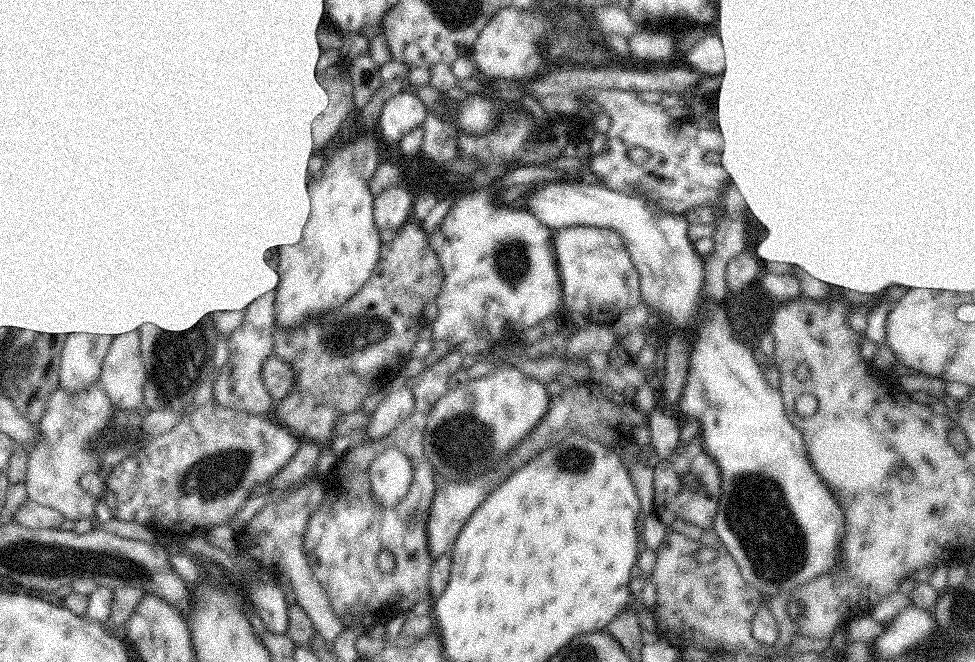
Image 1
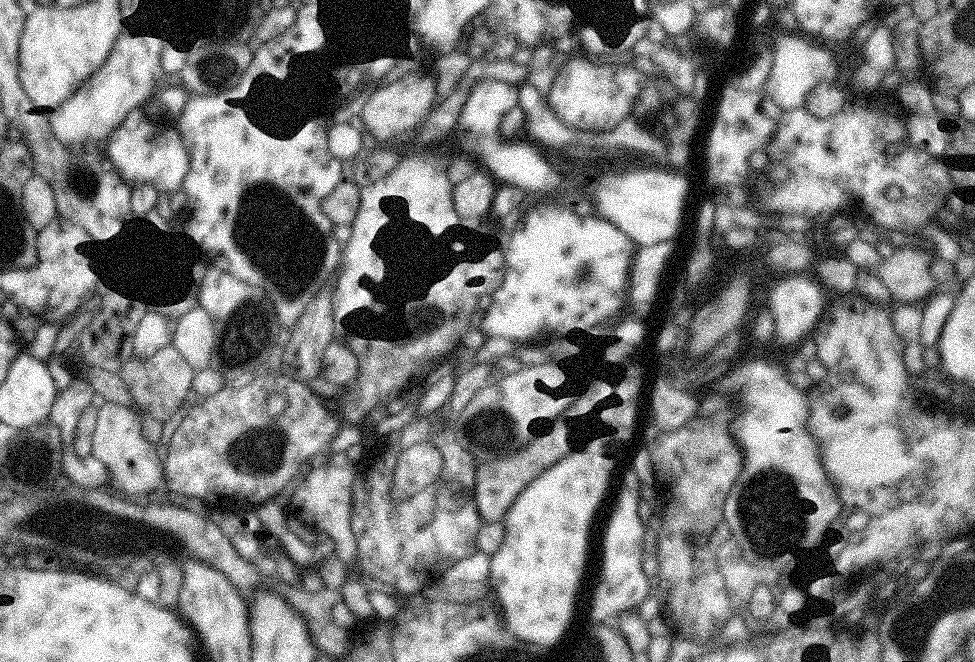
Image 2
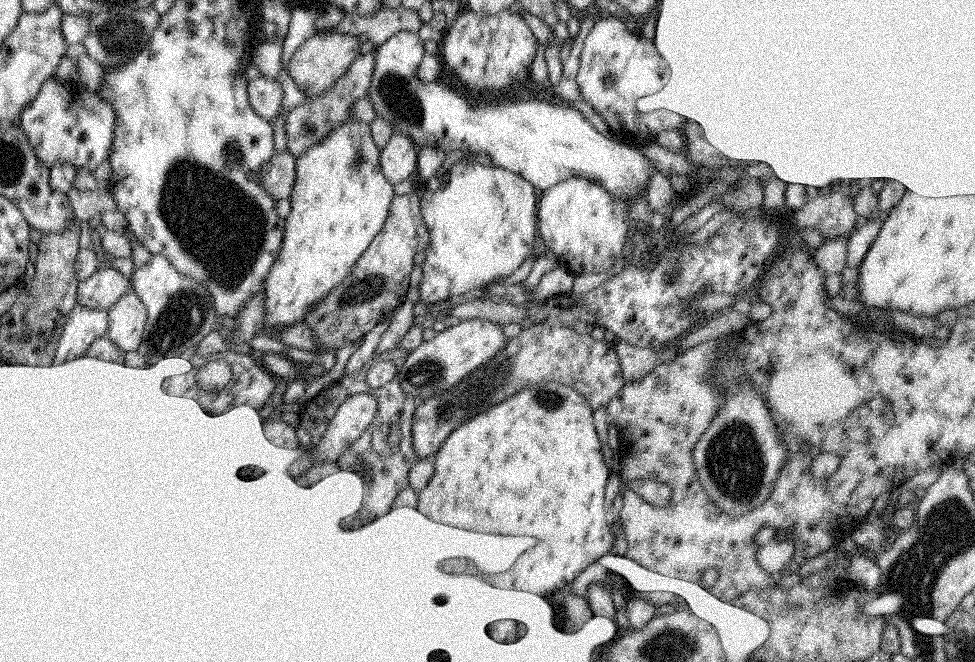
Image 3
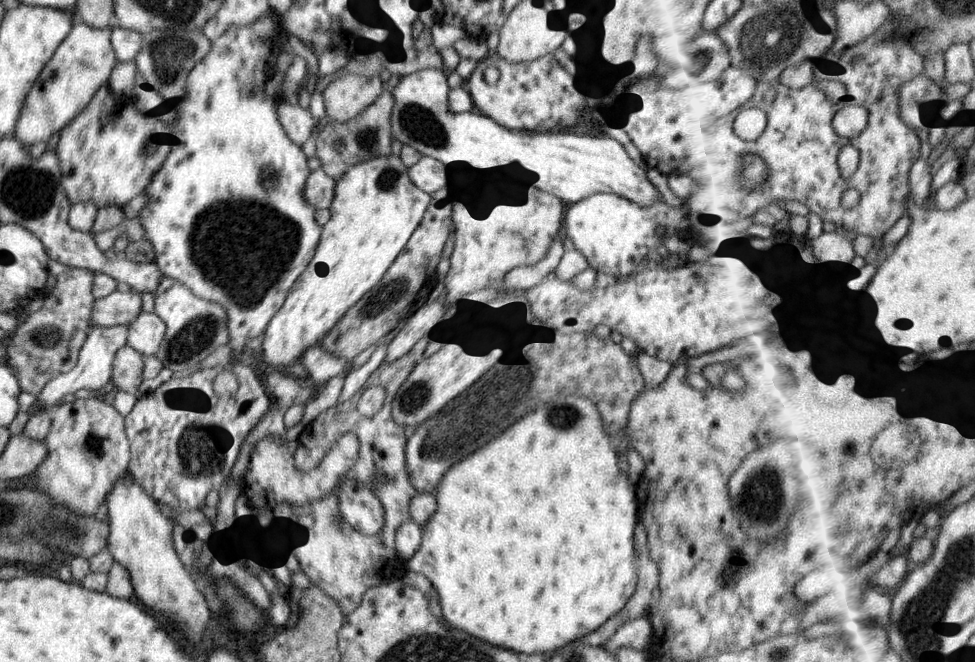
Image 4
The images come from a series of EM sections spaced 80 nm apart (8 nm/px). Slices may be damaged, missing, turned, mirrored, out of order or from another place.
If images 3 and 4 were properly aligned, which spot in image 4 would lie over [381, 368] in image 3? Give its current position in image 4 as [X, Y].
[371, 396]

